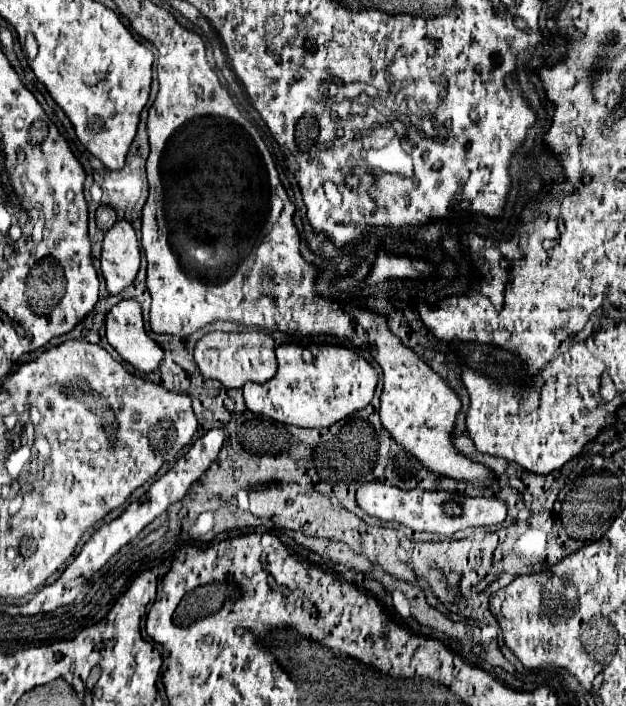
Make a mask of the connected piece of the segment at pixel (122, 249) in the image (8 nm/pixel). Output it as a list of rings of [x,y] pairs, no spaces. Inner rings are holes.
[[[116,221],[102,241],[100,269],[110,295],[120,295],[136,279],[140,267],[140,247],[128,221]]]

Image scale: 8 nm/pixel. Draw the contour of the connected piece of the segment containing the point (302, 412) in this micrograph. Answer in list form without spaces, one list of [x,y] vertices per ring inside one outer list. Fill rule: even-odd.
[[[314,339],[286,341],[276,347],[275,354],[278,371],[270,383],[246,383],[242,387],[246,407],[256,415],[298,427],[330,427],[372,401],[378,373],[346,345]],[[290,348],[308,351],[286,351]]]

